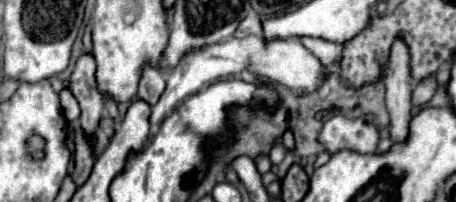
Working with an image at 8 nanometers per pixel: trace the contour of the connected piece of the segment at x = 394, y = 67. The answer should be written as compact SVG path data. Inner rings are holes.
M398 36L390 48L390 60L386 68L386 108L390 112L390 138L402 142L408 136L408 122L412 118L412 72L410 52L402 36Z

